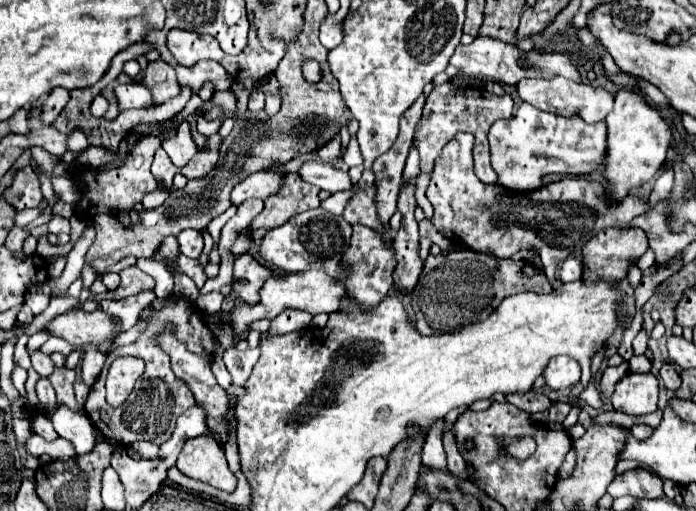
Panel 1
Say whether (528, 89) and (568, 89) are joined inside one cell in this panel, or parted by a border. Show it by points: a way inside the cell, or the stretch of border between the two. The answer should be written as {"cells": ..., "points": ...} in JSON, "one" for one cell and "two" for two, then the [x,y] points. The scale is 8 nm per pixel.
{"cells":"one","points":[[548,91]]}

